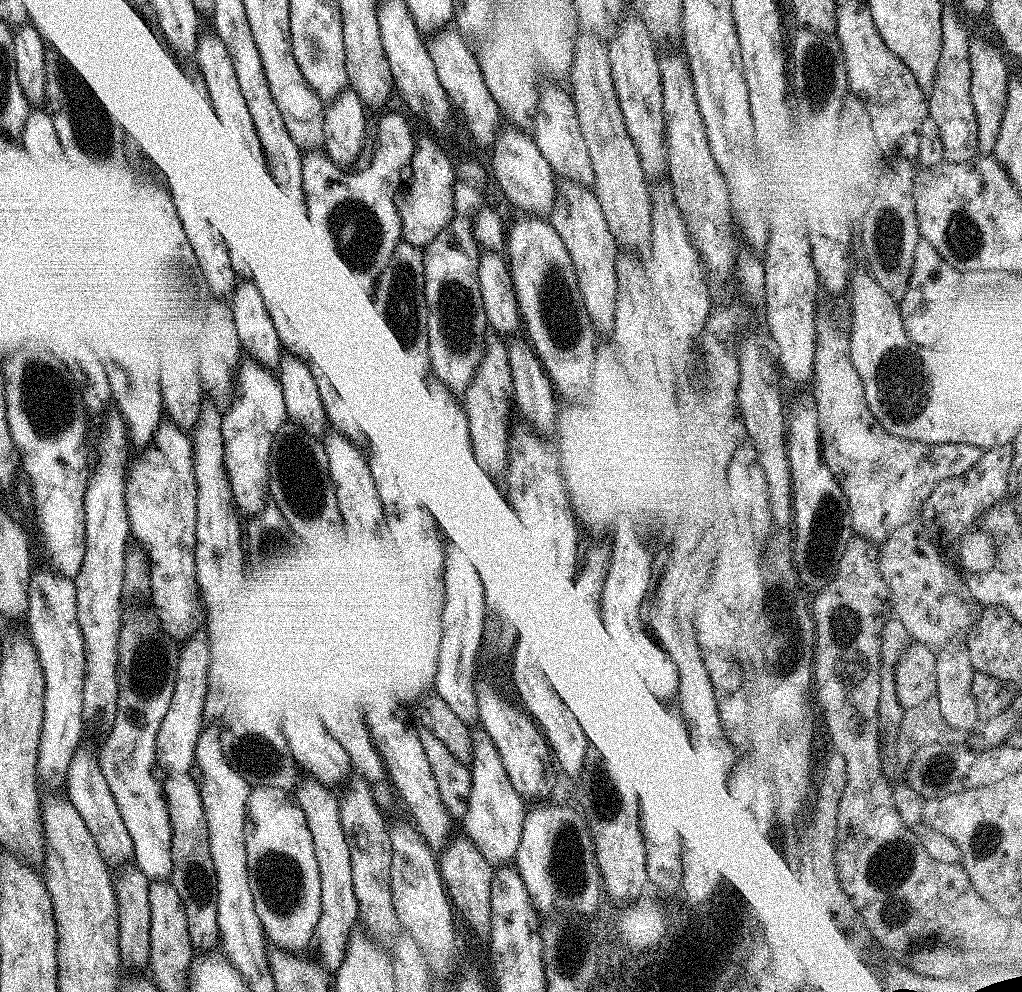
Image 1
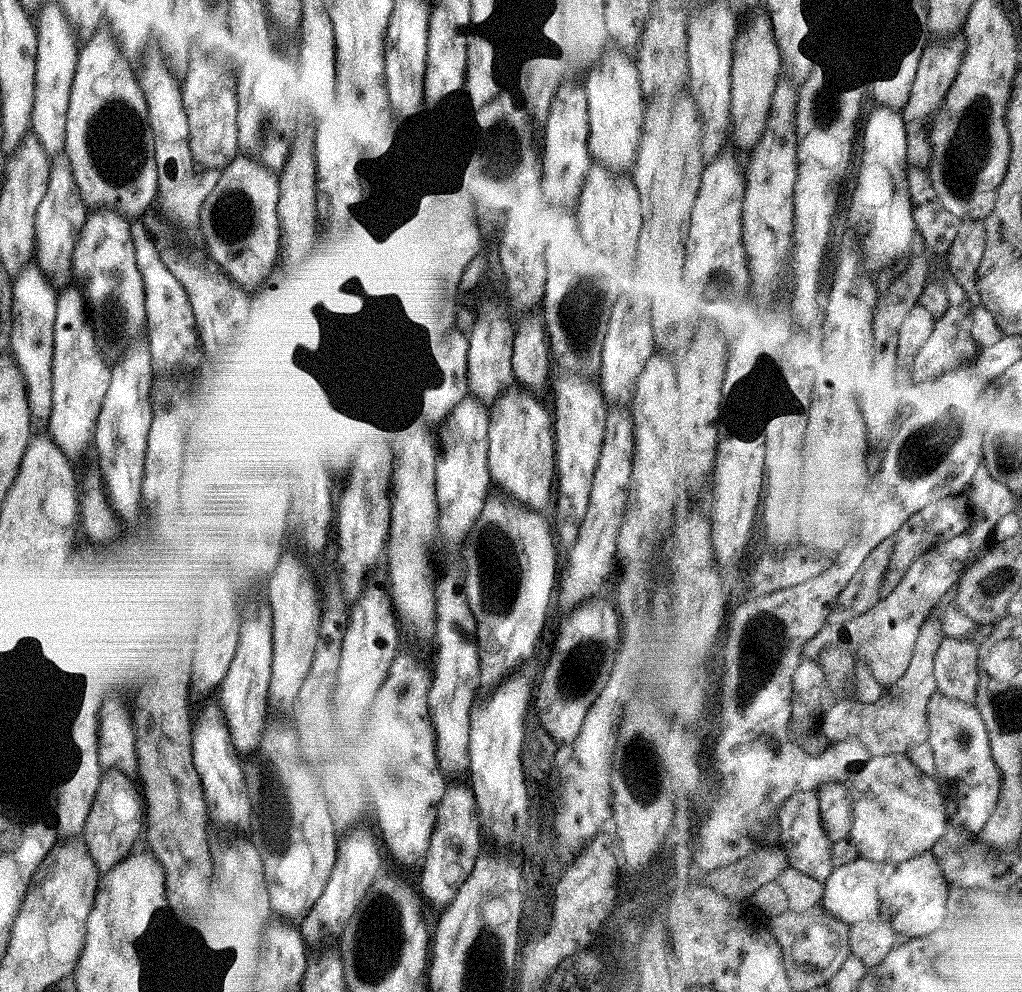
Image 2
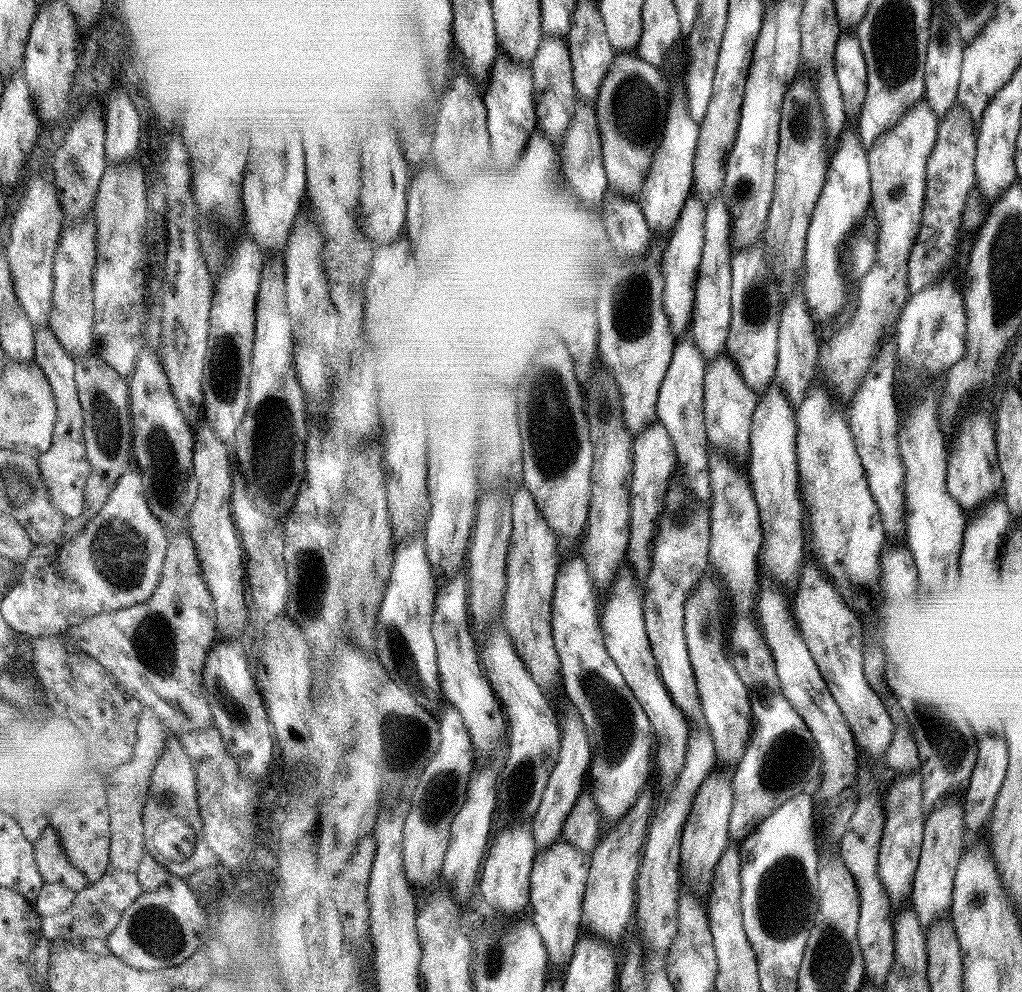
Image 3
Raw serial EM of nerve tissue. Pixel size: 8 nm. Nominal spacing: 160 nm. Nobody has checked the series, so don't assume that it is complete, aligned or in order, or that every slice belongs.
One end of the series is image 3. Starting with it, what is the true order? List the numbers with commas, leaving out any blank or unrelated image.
3, 1, 2

